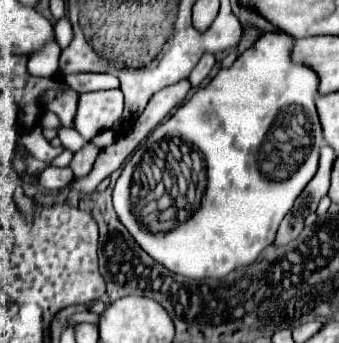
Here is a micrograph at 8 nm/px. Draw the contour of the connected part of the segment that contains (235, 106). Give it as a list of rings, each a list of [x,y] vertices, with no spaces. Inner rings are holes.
[[[265,33],[259,37],[255,45],[239,55],[231,67],[221,69],[207,87],[197,89],[189,101],[185,101],[167,121],[157,126],[147,137],[145,145],[141,145],[123,167],[113,189],[113,205],[117,217],[139,243],[139,247],[169,271],[193,279],[205,279],[225,277],[225,273],[231,273],[237,267],[251,265],[259,253],[273,243],[281,219],[289,213],[299,193],[317,173],[319,149],[323,145],[321,123],[315,109],[319,83],[317,75],[309,67],[297,65],[289,59],[293,43],[295,39],[285,33]],[[173,137],[183,139],[183,142],[203,153],[207,185],[199,208],[193,211],[187,221],[179,223],[172,231],[151,233],[140,225],[132,212],[130,190],[133,172],[147,149]]]

